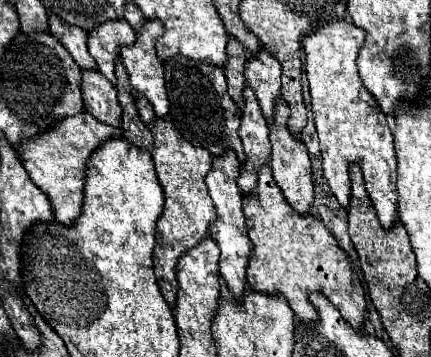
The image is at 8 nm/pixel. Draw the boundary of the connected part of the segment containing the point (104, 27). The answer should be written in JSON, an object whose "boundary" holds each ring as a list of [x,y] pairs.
{"boundary":[[[107,20],[89,32],[87,50],[95,58],[99,72],[111,80],[111,84],[117,84],[113,68],[119,58],[119,50],[133,42],[133,38],[135,30],[125,20]]]}

